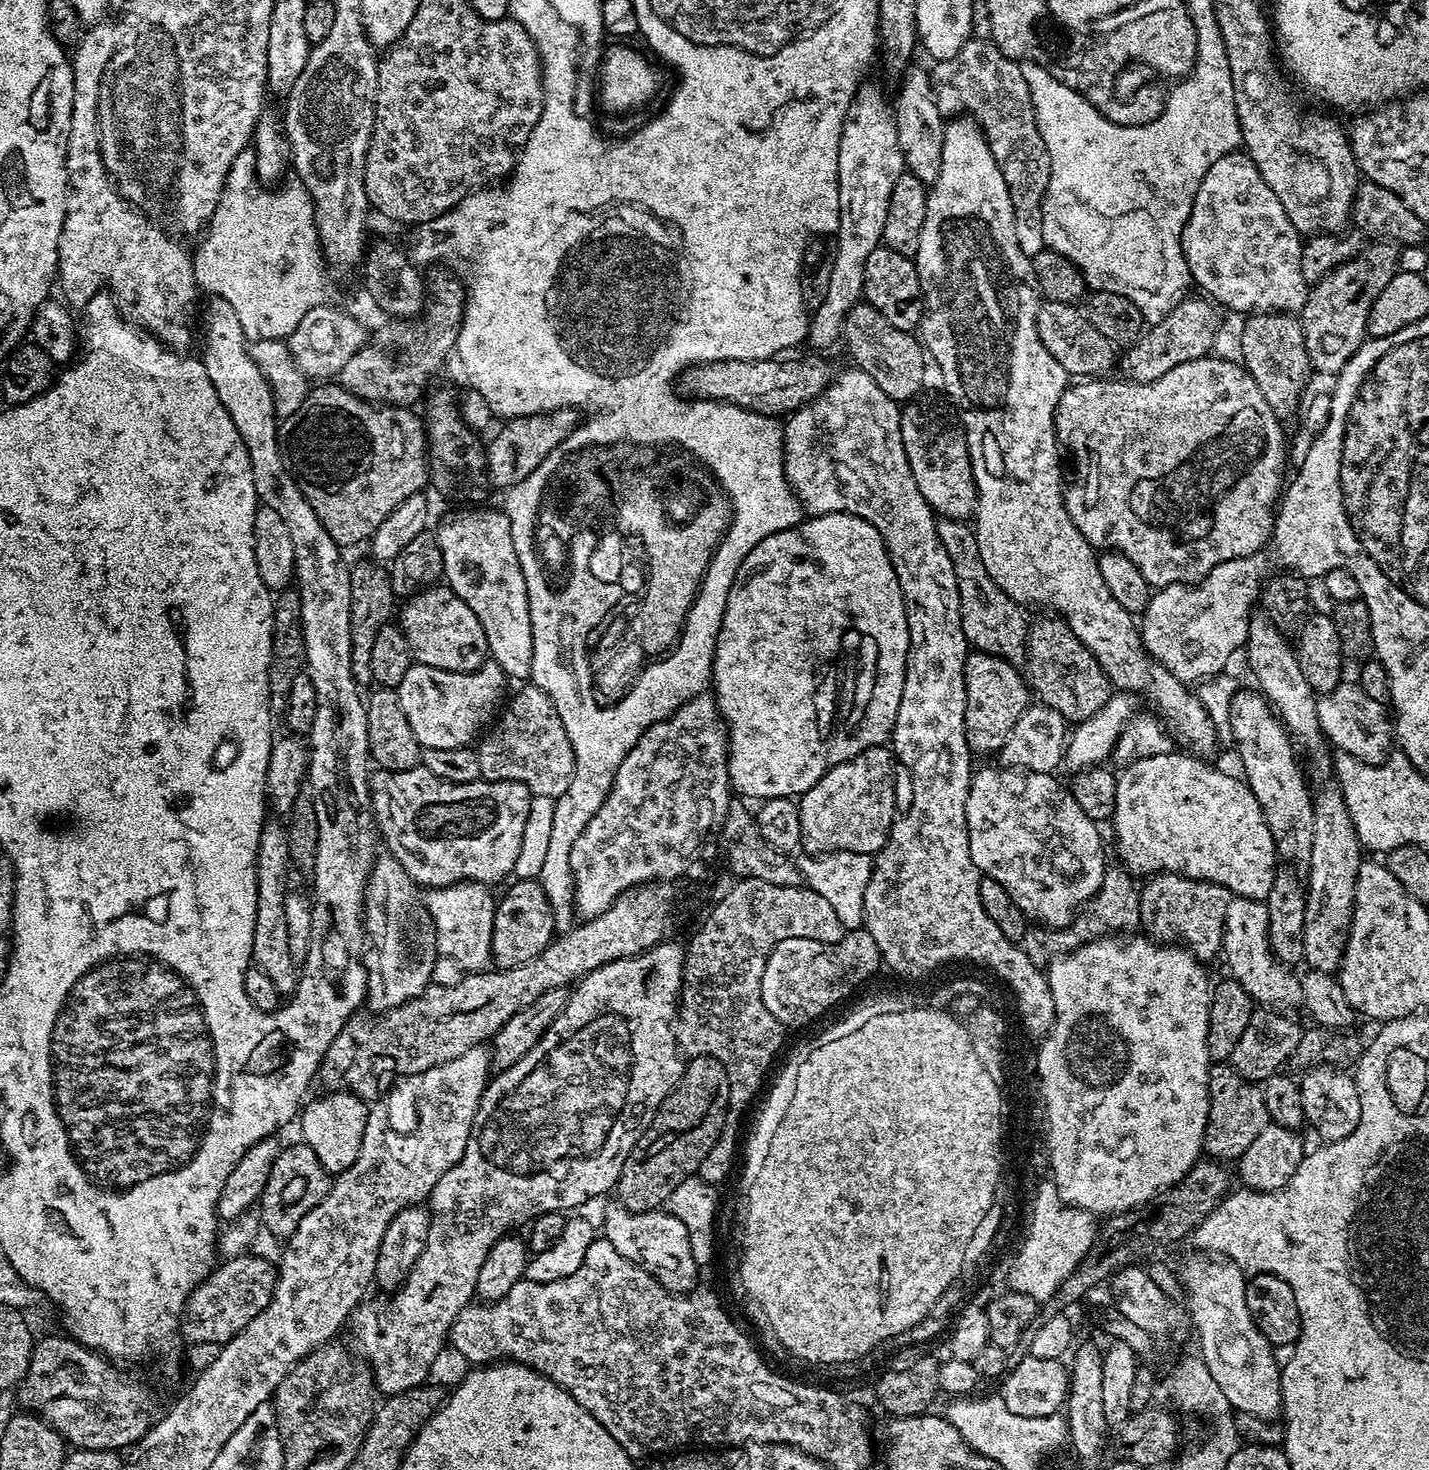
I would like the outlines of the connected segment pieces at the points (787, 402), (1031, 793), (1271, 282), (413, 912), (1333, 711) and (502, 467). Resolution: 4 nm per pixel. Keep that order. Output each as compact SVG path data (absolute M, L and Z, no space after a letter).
M788 358L715 360L709 364L694 364L680 374L678 388L688 398L719 400L751 412L761 412L763 416L780 418L811 405L834 376L824 360L804 360L799 364L796 360L784 359Z
M1003 766L984 768L972 777L970 794L966 798L966 822L970 858L981 875L1005 887L1024 915L1045 927L1067 929L1076 912L1100 892L1108 869L1104 860L1104 844L1100 841L1097 821L1082 814L1082 806L1047 772L1009 770Z
M1243 151L1223 155L1210 166L1180 240L1193 283L1226 310L1296 314L1304 308L1310 285L1302 274L1302 236Z
M381 854L372 861L372 870L368 874L368 884L364 887L364 968L368 972L368 994L366 1004L373 1013L388 1012L391 1008L402 1006L415 996L423 994L425 988L433 983L432 967L438 961L435 939L424 941L424 932L432 928L432 920L422 903L422 892L416 881L406 874L406 870L394 857Z
M1341 682L1332 692L1323 693L1316 701L1320 731L1329 745L1333 744L1345 756L1358 758L1364 764L1382 764L1388 759L1394 748L1394 724L1385 705L1374 702L1359 686L1359 683Z
M555 408L553 412L539 412L538 414L534 414L533 416L513 416L507 422L501 423L504 424L500 428L500 433L497 434L496 437L493 438L492 441L487 441L486 444L486 467L488 470L488 479L491 481L493 485L496 484L500 487L500 490L507 490L512 488L516 483L522 482L524 478L526 478L532 471L535 470L536 467L543 465L545 461L549 459L551 452L555 450L556 447L559 446L560 443L563 442L564 439L567 438L568 435L571 434L572 431L576 428L576 416L577 413L573 411L571 408Z

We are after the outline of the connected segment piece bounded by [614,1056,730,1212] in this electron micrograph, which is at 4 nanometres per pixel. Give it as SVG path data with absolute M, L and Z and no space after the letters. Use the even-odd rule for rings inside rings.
M693 1056L685 1063L684 1072L675 1090L662 1102L652 1119L652 1125L644 1131L642 1138L634 1146L634 1150L626 1158L620 1171L620 1181L616 1183L615 1195L620 1195L619 1203L632 1212L648 1212L663 1209L670 1198L670 1194L682 1182L697 1175L702 1166L702 1158L710 1154L710 1146L720 1136L724 1119L728 1113L728 1099L730 1098L730 1078L726 1074L726 1066L718 1062L718 1058L709 1056Z

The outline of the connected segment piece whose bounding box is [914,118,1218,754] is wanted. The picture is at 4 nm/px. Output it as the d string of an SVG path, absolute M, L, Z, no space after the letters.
M952 118L944 125L942 166L938 170L935 184L928 188L926 222L922 222L922 239L918 242L918 250L914 259L920 275L920 290L924 298L924 317L920 319L918 332L922 337L927 355L931 359L933 356L937 366L940 367L940 376L944 379L944 388L948 391L953 406L960 411L961 421L959 420L959 423L962 425L962 431L968 443L968 453L976 483L974 531L978 542L978 554L982 554L982 566L986 566L986 574L990 574L990 578L1011 600L1023 602L1025 605L1037 604L1040 608L1053 608L1057 612L1053 613L1062 618L1068 629L1088 647L1090 654L1094 654L1094 658L1108 675L1108 681L1112 683L1113 689L1119 690L1121 693L1135 694L1140 698L1145 696L1156 707L1154 709L1155 715L1163 721L1173 741L1181 749L1192 754L1208 754L1204 752L1210 751L1215 746L1218 729L1209 718L1208 711L1204 709L1199 695L1187 683L1179 681L1170 670L1149 656L1144 648L1143 638L1133 613L1122 610L1122 606L1118 606L1118 602L1114 602L1110 590L1106 590L1106 582L1102 582L1102 574L1098 570L1097 549L1089 544L1088 539L1078 530L1078 526L1074 526L1064 505L1066 492L1062 484L1060 488L1060 452L1062 453L1062 448L1056 434L1056 407L1065 388L1069 387L1070 377L1066 370L1062 370L1062 366L1058 366L1058 362L1052 357L1050 350L1046 350L1046 346L1042 346L1042 338L1038 338L1036 315L1042 303L1042 293L1036 287L1032 257L1022 254L1022 249L1018 246L1018 234L1014 230L1014 206L1010 198L1010 190L1006 186L1006 178L1002 178L1002 170L990 150L988 140L976 125L975 120L971 118Z

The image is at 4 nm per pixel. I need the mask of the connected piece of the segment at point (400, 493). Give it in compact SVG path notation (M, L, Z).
M328 382L325 388L313 387L308 396L294 410L294 414L279 421L276 433L280 454L284 457L292 477L302 490L306 502L314 506L318 522L326 526L326 534L341 546L367 541L386 522L388 513L400 503L421 491L429 483L428 434L426 424L408 406L377 406L358 398L353 392Z

